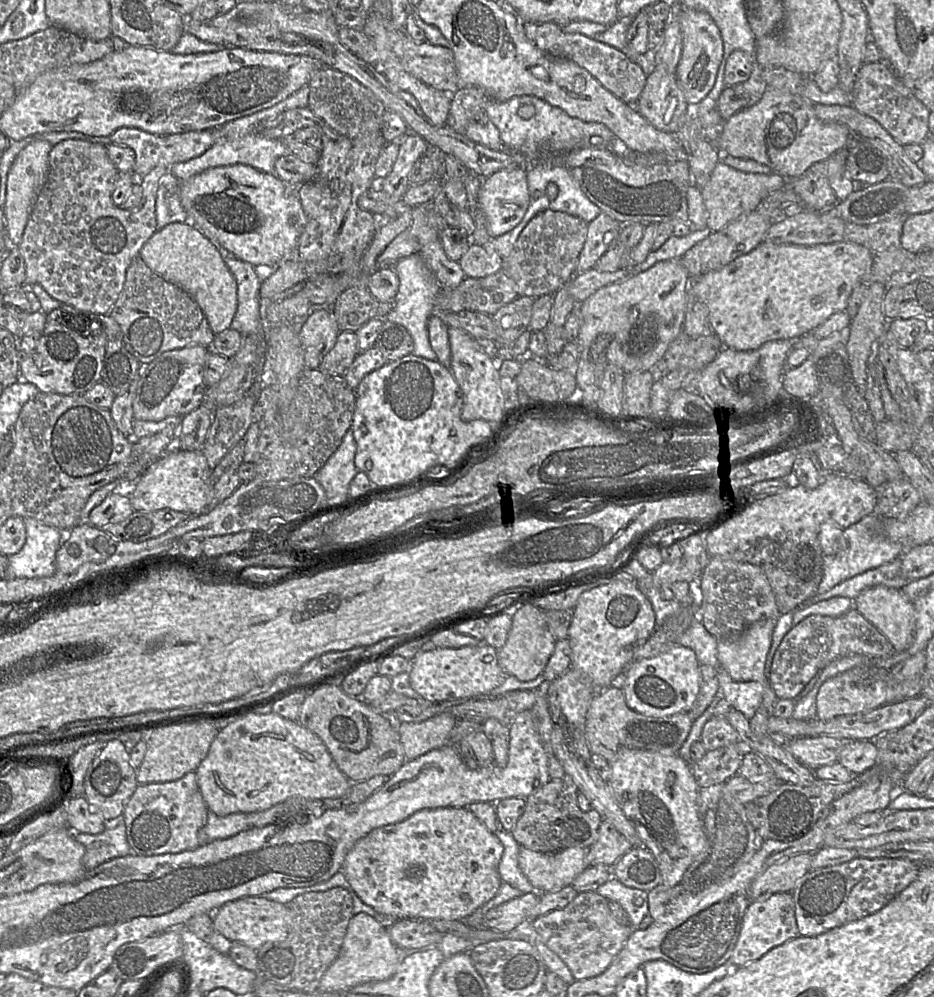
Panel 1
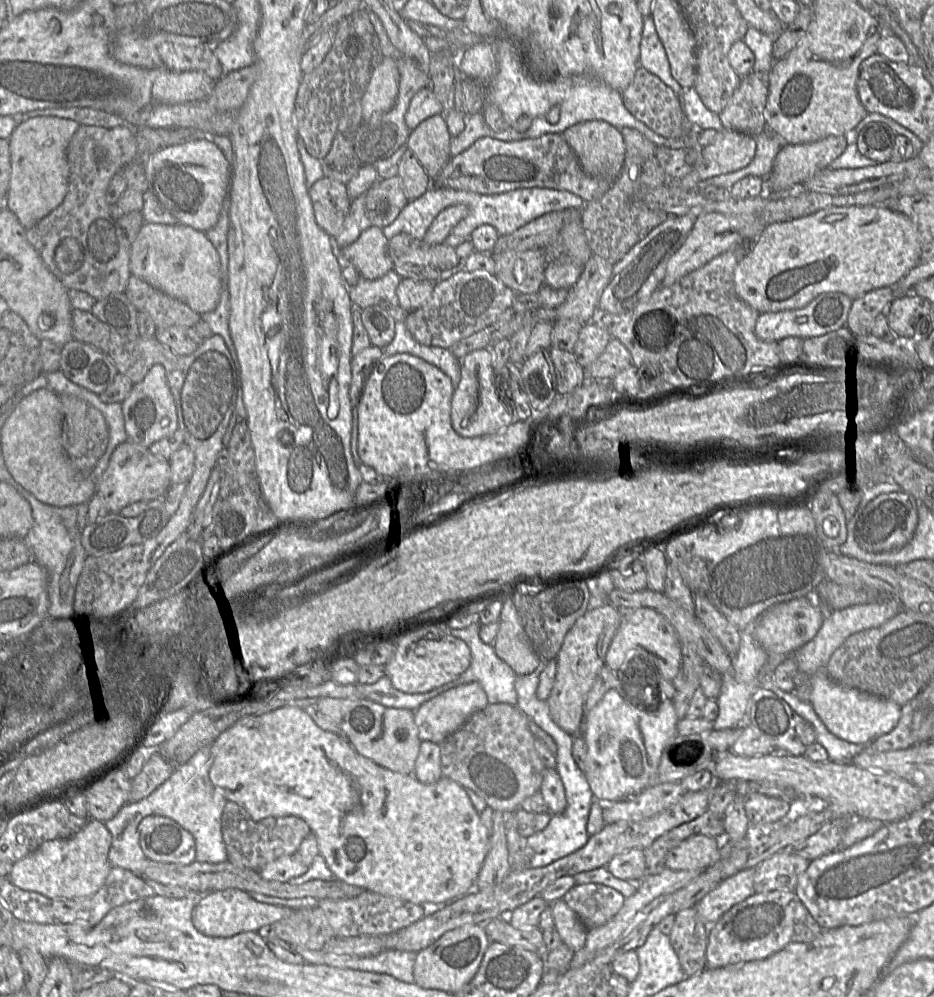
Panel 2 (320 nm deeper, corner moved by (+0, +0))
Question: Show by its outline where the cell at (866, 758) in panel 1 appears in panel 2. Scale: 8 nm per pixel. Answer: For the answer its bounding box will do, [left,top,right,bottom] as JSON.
[745,686,815,756]

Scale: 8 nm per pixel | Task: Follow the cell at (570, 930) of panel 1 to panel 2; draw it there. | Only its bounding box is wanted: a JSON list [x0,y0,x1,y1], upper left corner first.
[562,884,625,927]

